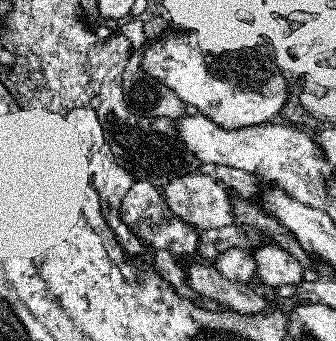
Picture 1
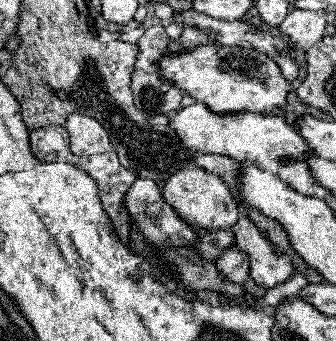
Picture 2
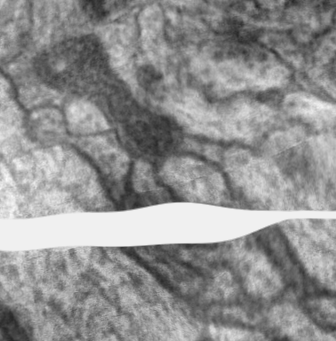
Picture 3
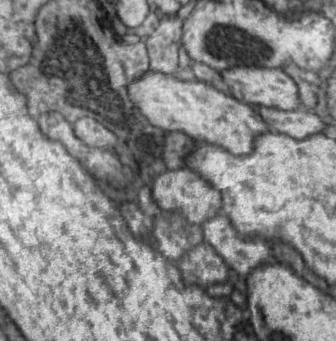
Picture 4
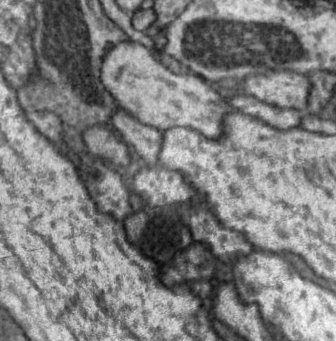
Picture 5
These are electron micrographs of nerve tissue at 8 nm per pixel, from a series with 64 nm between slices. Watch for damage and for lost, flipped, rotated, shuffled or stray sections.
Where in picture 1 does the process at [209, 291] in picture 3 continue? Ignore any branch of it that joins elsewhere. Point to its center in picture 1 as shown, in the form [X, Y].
[237, 264]

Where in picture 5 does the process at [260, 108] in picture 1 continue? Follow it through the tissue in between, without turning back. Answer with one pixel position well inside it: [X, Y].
[286, 90]

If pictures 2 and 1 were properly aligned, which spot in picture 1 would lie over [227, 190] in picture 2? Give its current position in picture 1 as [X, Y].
[221, 191]

